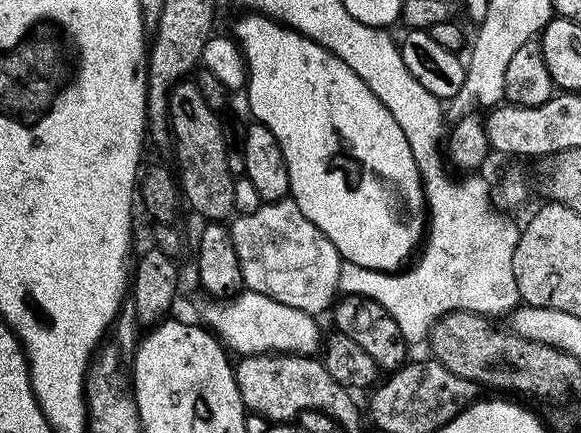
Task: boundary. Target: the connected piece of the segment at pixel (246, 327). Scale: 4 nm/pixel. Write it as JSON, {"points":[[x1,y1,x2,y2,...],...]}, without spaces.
{"points":[[241,291,228,299,209,299,206,302,201,309,200,320,234,354,237,352,237,355,255,353,313,355,322,344,323,333,317,330,318,318,314,314,304,313,295,307,287,307,287,303,279,303,267,295]]}

